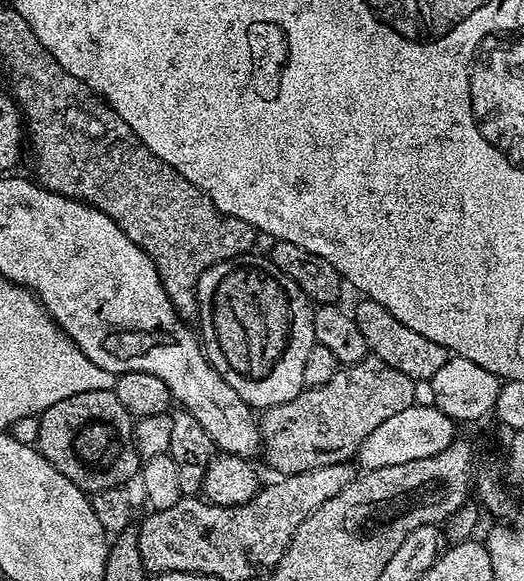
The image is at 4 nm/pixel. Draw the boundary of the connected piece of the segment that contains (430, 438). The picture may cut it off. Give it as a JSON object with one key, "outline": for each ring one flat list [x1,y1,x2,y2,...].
{"outline":[[415,404,404,408,404,412,396,412,376,428,362,441,360,458,366,461,366,470,379,470,388,468,392,464,408,464,412,460,424,460,428,456,436,456,444,452,456,441,456,423,453,418,447,416,443,410,433,404,421,406]]}

